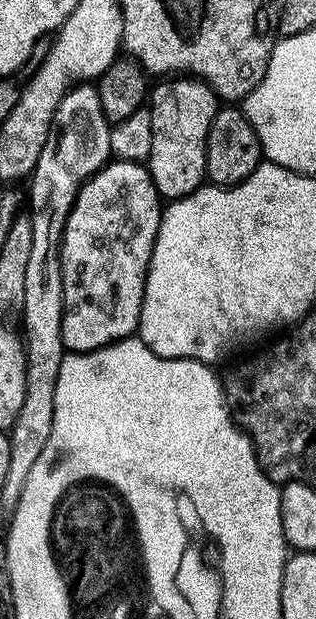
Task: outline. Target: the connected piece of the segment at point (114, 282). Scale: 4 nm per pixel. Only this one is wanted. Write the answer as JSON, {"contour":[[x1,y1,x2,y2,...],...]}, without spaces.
{"contour":[[113,159,84,183,68,216,60,254,64,263,62,342,68,352,97,352,109,344,129,339,139,329,144,287,161,215,160,191,143,163]]}

